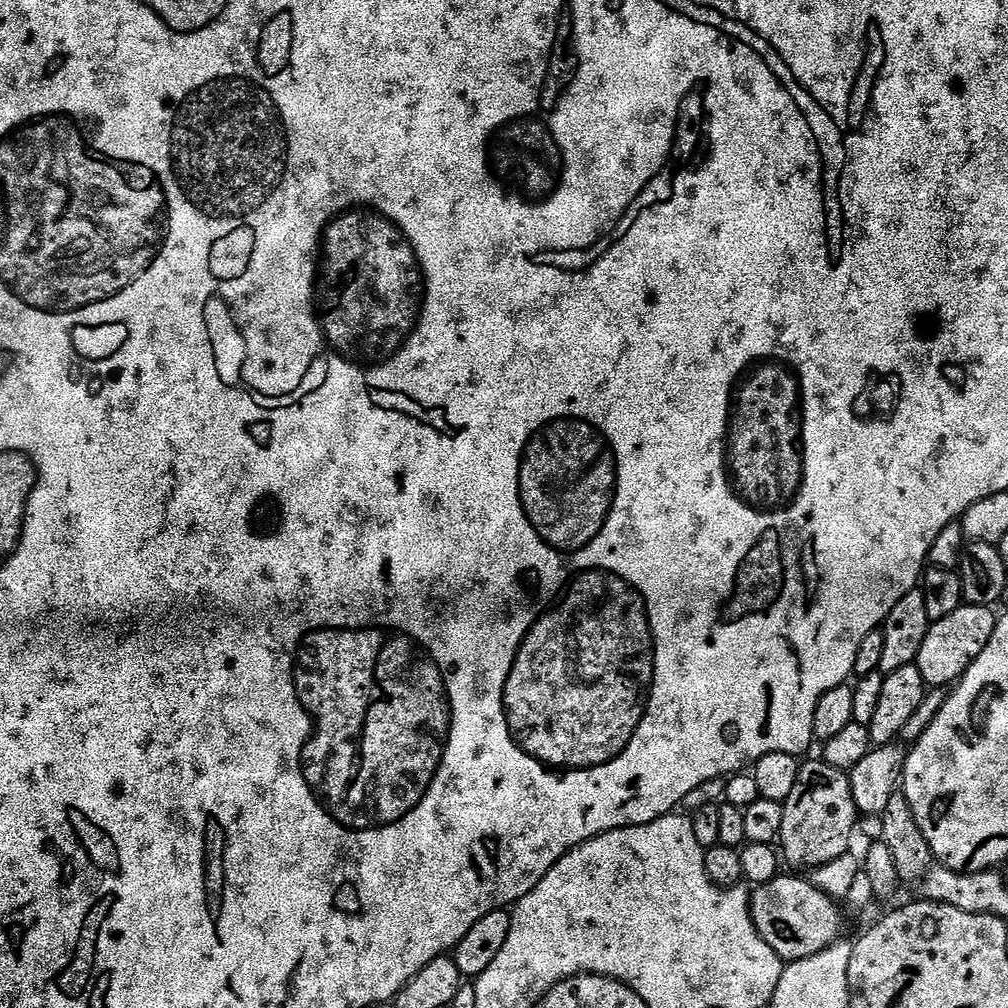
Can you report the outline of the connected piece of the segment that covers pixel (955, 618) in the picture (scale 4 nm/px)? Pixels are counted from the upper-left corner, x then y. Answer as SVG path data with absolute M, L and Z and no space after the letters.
M961 603L954 614L946 614L946 618L929 623L926 639L922 641L922 650L918 650L915 663L928 688L948 688L955 685L976 661L978 654L986 650L986 642L990 642L996 629L998 616L994 612L991 607Z

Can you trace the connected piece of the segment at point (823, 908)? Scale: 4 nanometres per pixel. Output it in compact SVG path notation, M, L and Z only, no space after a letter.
M779 874L769 884L761 884L751 893L751 910L754 926L762 941L774 950L774 954L781 957L785 962L793 962L810 958L820 951L826 950L836 941L841 939L840 931L844 928L844 916L840 913L841 905L822 890L813 886L811 879L802 877L800 874Z

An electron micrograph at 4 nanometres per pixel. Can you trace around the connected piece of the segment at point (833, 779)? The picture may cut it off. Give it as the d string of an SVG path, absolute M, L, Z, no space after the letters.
M816 758L807 764L801 763L798 782L794 790L790 792L790 798L783 803L784 813L782 814L782 830L778 841L779 851L782 853L783 863L789 864L792 870L811 870L822 866L826 862L834 862L834 858L849 855L852 844L852 832L858 828L858 813L852 787L848 781L848 773L839 772L825 764L823 759Z

